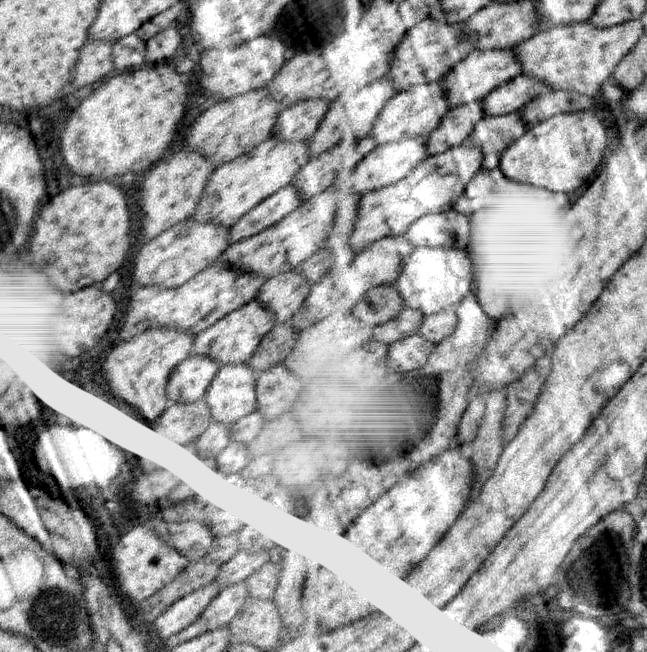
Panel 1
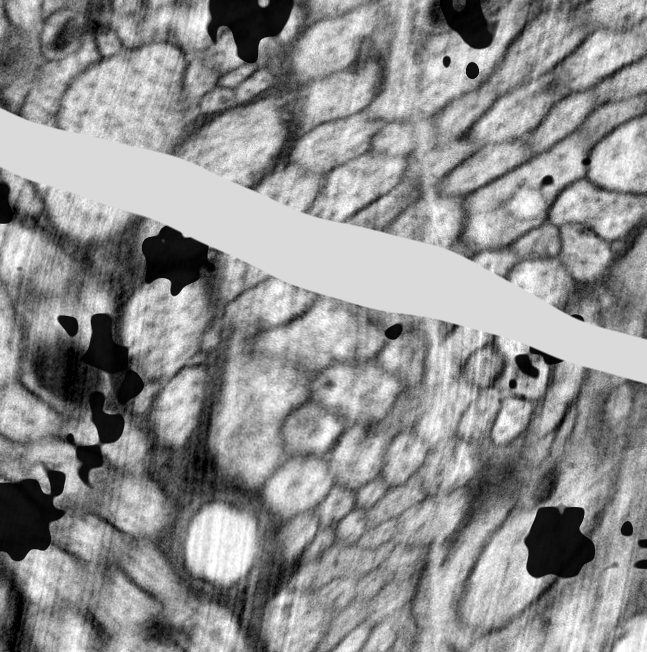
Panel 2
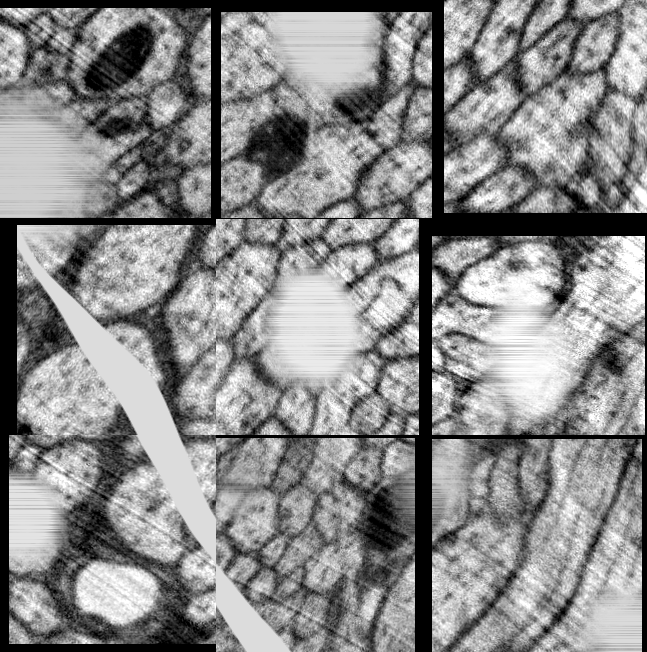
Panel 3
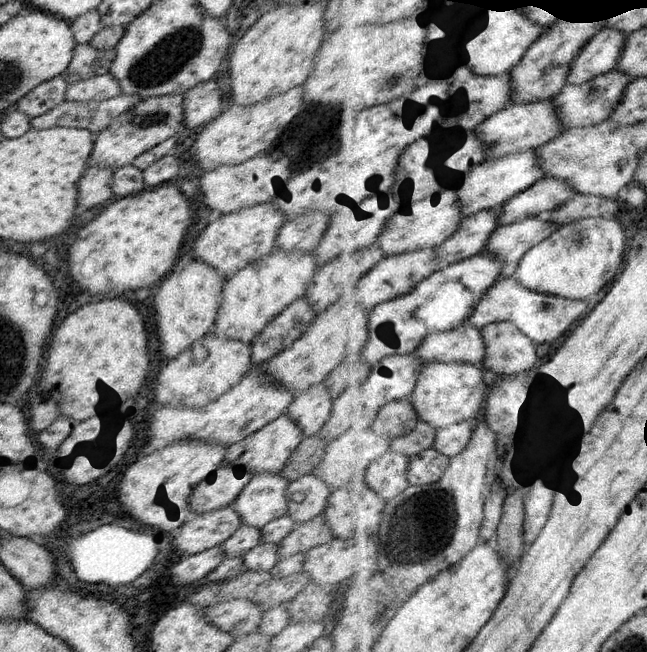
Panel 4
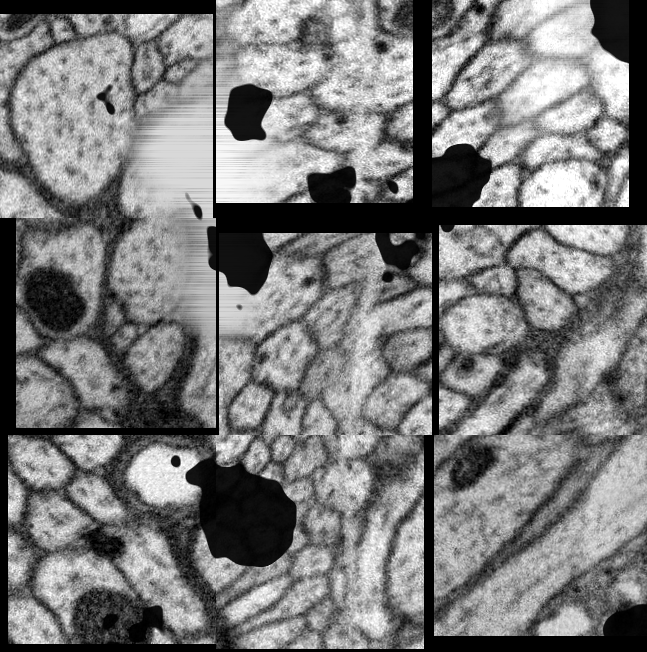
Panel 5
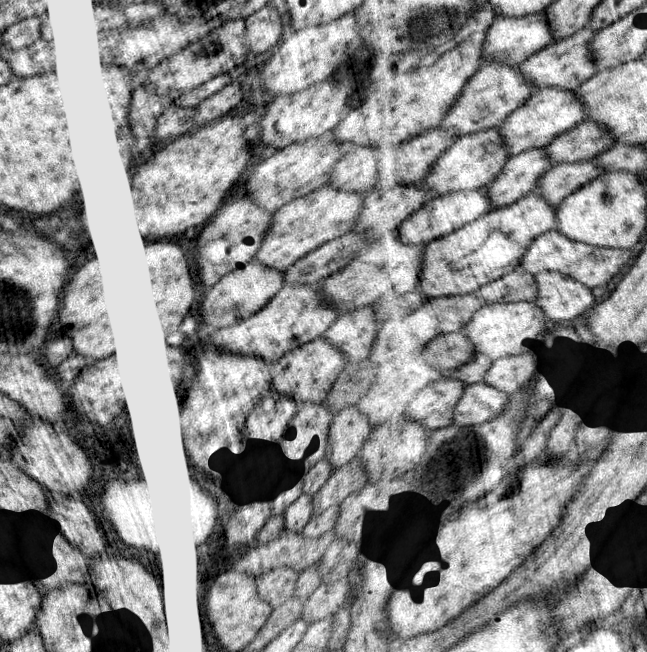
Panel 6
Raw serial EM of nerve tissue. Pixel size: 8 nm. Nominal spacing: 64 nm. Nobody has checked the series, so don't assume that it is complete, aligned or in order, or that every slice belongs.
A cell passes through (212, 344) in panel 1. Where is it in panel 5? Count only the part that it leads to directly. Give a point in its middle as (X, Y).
(282, 362)

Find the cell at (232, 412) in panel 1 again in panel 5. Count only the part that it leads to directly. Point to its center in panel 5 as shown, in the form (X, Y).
(282, 429)

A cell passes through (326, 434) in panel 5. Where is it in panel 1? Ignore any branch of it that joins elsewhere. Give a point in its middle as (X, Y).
(278, 390)

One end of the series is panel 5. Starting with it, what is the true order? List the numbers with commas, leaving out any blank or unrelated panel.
5, 2, 6, 3, 4, 1

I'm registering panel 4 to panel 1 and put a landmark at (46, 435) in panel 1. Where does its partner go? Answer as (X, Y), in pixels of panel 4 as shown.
(67, 537)

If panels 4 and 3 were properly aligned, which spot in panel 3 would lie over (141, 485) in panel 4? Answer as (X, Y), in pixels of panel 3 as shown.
(123, 515)

